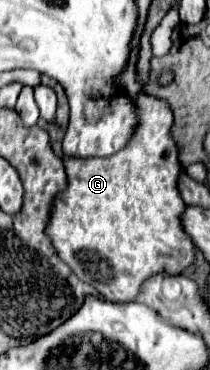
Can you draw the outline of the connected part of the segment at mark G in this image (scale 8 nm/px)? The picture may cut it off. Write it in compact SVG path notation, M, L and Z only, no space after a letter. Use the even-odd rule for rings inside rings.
M134 95L132 103L136 107L138 125L124 149L110 157L62 157L68 187L60 191L50 209L50 219L46 223L46 235L56 249L58 257L74 271L74 275L92 285L108 301L132 301L140 289L140 283L154 273L182 273L194 259L194 247L180 229L178 215L184 209L184 201L176 189L176 177L182 173L178 151L170 139L172 111L166 101Z

